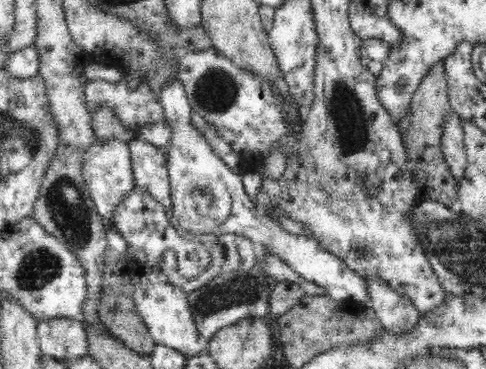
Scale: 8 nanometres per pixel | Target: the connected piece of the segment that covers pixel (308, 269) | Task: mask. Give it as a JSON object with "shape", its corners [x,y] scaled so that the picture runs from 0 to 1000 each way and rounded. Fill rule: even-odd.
{"shape":[[[350,220],[333,236],[327,252],[327,271],[337,293],[337,312],[350,344],[358,344],[352,377],[350,409],[346,409],[344,450],[350,482],[350,528],[356,566],[356,585],[368,599],[368,612],[381,629],[399,637],[414,634],[490,634],[514,645],[514,653],[541,678],[551,678],[560,688],[584,705],[613,745],[619,745],[634,764],[656,772],[667,783],[669,799],[695,821],[724,813],[726,821],[745,829],[759,829],[763,808],[759,799],[759,772],[753,756],[720,729],[698,696],[667,675],[656,653],[646,642],[628,637],[605,637],[588,626],[578,610],[551,588],[547,577],[535,572],[527,553],[506,523],[498,469],[486,469],[473,458],[438,409],[430,388],[418,377],[414,355],[405,350],[407,322],[399,314],[393,279],[385,266],[385,252],[377,228],[364,220]]]}

